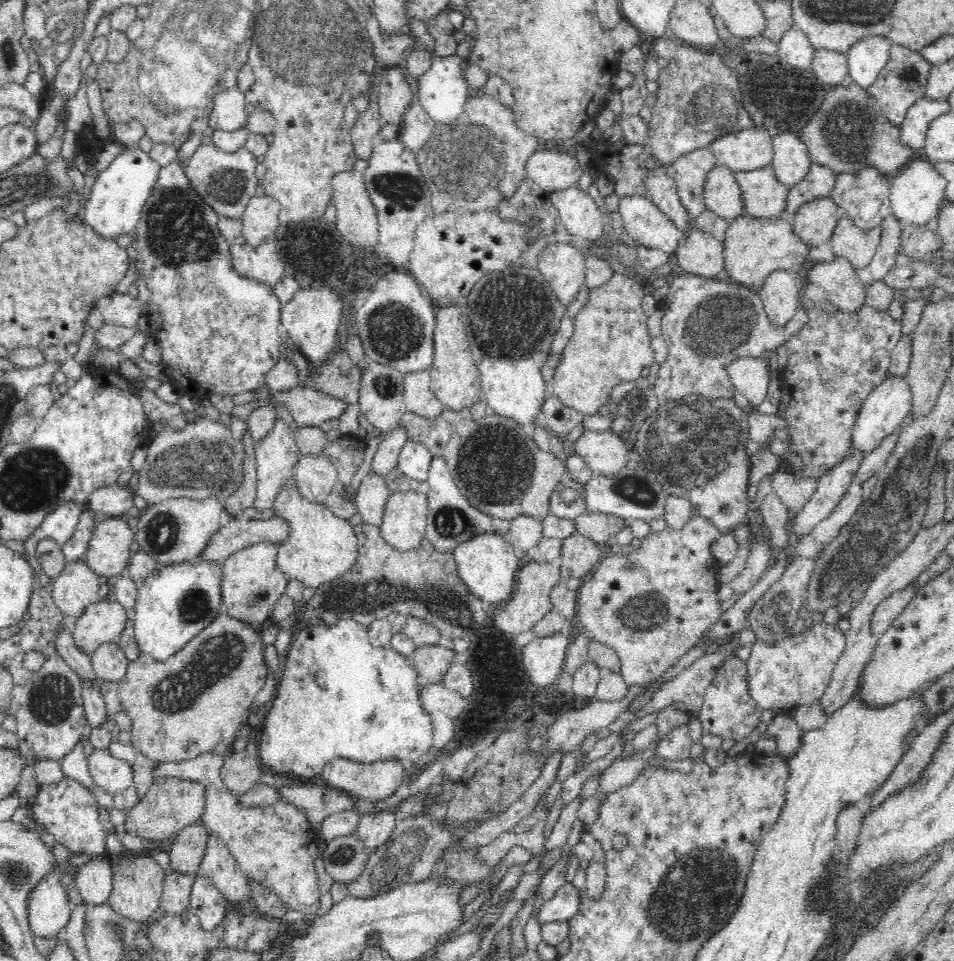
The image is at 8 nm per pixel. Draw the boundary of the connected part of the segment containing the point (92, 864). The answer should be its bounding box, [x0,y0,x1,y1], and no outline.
[72,857,112,905]

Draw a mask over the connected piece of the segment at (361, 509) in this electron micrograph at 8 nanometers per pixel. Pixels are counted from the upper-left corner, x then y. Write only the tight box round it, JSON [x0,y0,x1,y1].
[350,472,392,527]

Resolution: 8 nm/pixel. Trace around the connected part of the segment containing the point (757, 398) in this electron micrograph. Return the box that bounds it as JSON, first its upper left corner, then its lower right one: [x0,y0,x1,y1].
[727,356,770,409]

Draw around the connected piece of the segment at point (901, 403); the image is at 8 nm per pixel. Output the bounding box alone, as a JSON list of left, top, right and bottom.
[852,376,912,454]

